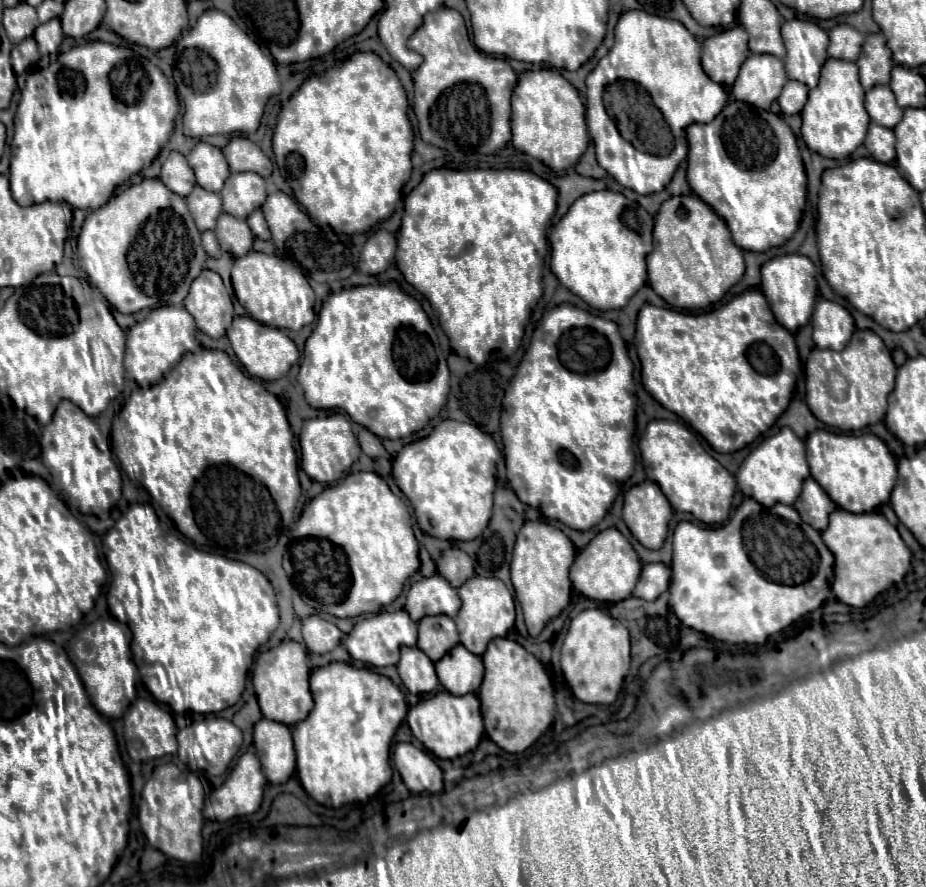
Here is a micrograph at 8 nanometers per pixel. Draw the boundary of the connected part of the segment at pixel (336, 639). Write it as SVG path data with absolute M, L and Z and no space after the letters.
M309 616L303 620L303 640L311 654L327 654L339 646L341 630L321 616Z

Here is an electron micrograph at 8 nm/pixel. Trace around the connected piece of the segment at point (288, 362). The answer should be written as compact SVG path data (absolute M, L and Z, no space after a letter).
M251 316L233 318L227 338L233 346L233 352L235 352L238 361L245 366L245 370L251 376L257 376L261 380L283 378L289 372L289 368L299 360L299 350L289 336L285 336L279 328L271 328L271 326L265 326L257 320L253 320Z

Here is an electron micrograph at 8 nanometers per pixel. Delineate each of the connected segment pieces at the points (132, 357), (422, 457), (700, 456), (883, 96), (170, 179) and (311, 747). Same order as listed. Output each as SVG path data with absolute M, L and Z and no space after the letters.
M159 306L159 308L151 310L151 314L143 322L137 322L127 334L127 352L125 352L127 376L131 380L135 380L141 388L147 388L147 386L159 382L165 376L165 372L169 372L181 360L183 354L197 350L197 346L199 344L195 340L195 320L193 320L193 316L183 306Z
M443 420L429 436L403 446L403 450L393 460L393 478L401 488L401 492L413 504L417 524L423 532L443 540L467 542L481 536L481 532L489 524L495 492L495 464L499 458L501 452L495 440L489 434L475 428L475 424Z
M671 420L649 422L645 436L639 440L639 450L647 478L661 488L675 510L689 512L703 524L721 524L729 518L735 478L705 452L687 424Z
M889 86L869 90L865 94L865 110L869 112L875 124L885 128L893 128L903 116L903 110L895 104L895 94L891 92Z
M171 152L167 162L161 168L161 182L179 196L187 196L195 186L195 174L187 162L187 158L179 152Z
M331 662L311 672L311 694L315 708L309 716L291 728L295 754L297 754L297 776L305 792L319 804L341 808L355 800L367 802L373 798L389 780L389 748L395 730L407 714L407 704L399 688L385 676L373 674L367 668L353 668L345 662Z

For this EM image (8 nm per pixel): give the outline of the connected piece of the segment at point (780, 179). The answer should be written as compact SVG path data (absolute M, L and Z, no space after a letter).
M731 100L713 122L691 124L687 140L687 182L729 224L739 248L765 252L795 234L805 208L807 176L803 164L799 168L797 140L782 115L775 114L773 122L771 112Z

